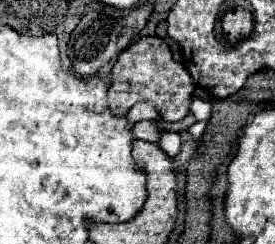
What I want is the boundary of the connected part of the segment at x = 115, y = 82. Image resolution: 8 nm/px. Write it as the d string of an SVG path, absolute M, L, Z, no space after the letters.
M142 36L138 42L130 44L112 66L112 84L108 88L110 110L116 116L126 116L126 112L138 102L150 102L156 106L166 122L182 120L188 114L190 94L194 92L194 80L190 78L184 64L174 62L170 48L164 40L156 36Z

